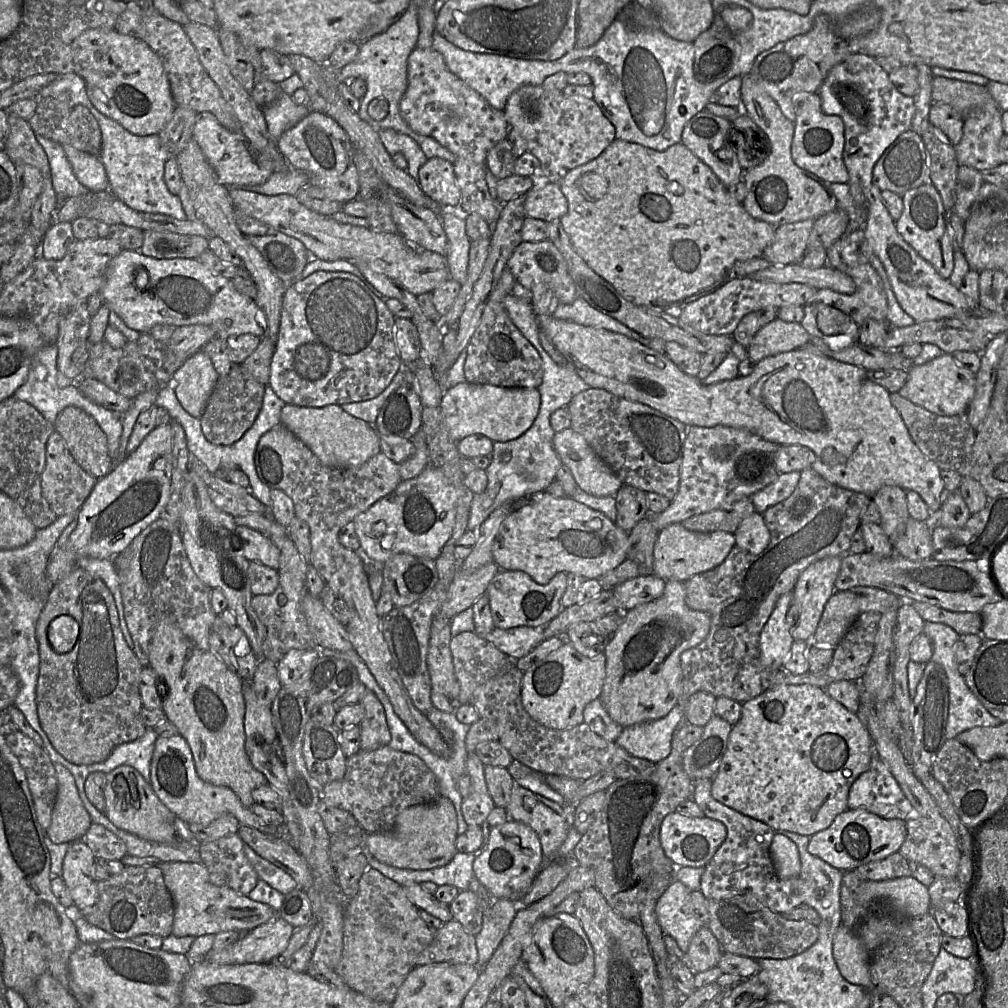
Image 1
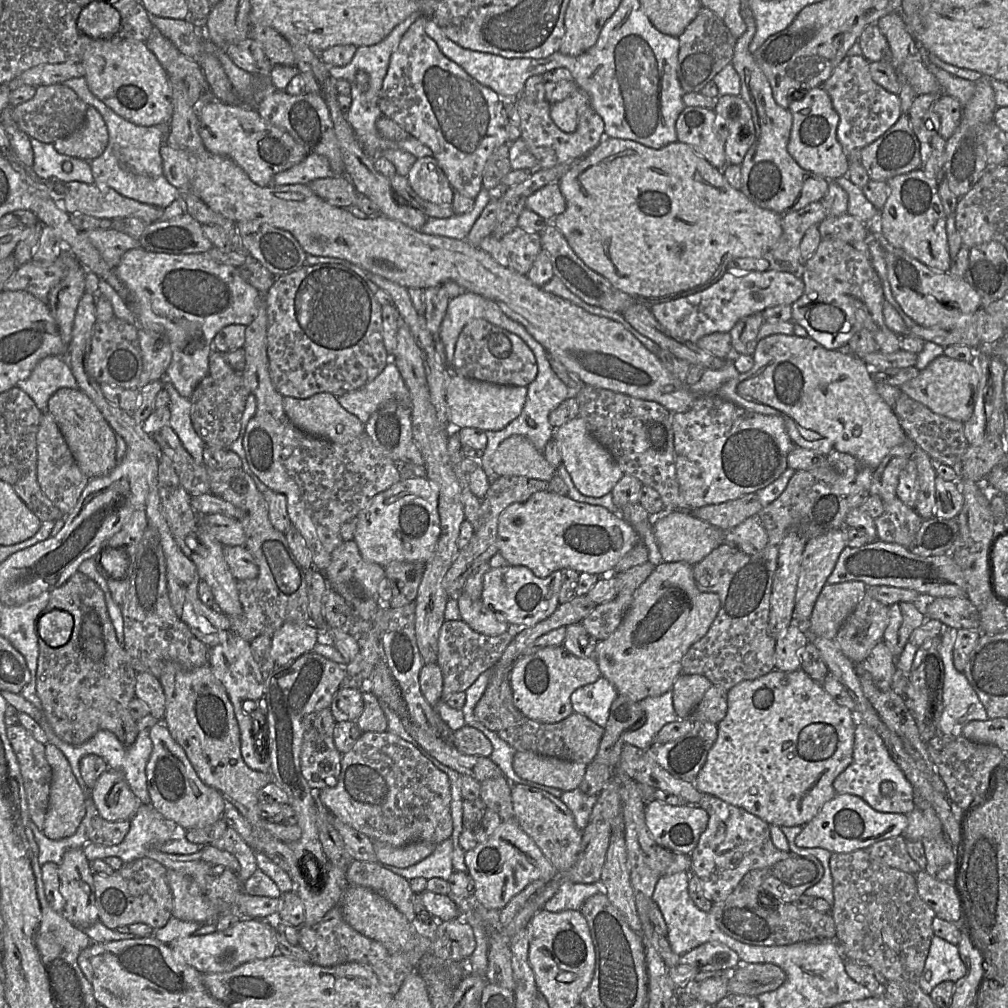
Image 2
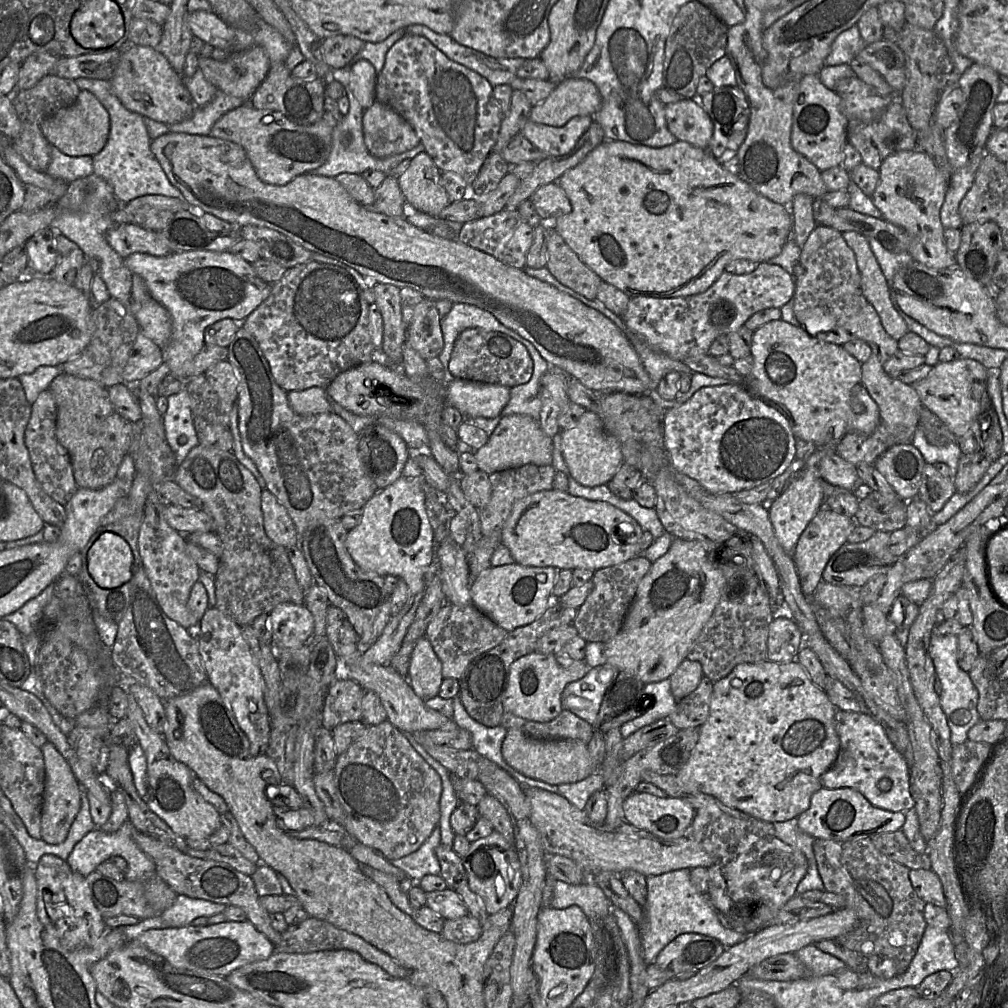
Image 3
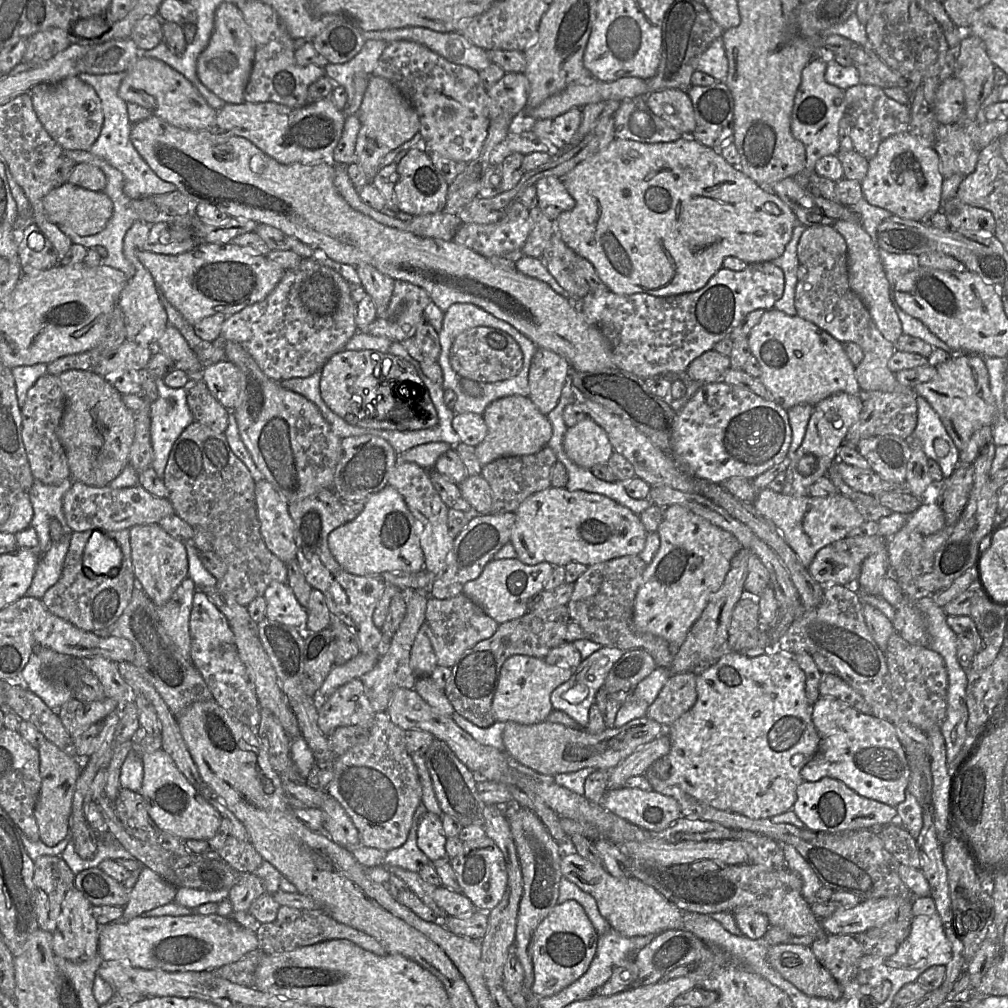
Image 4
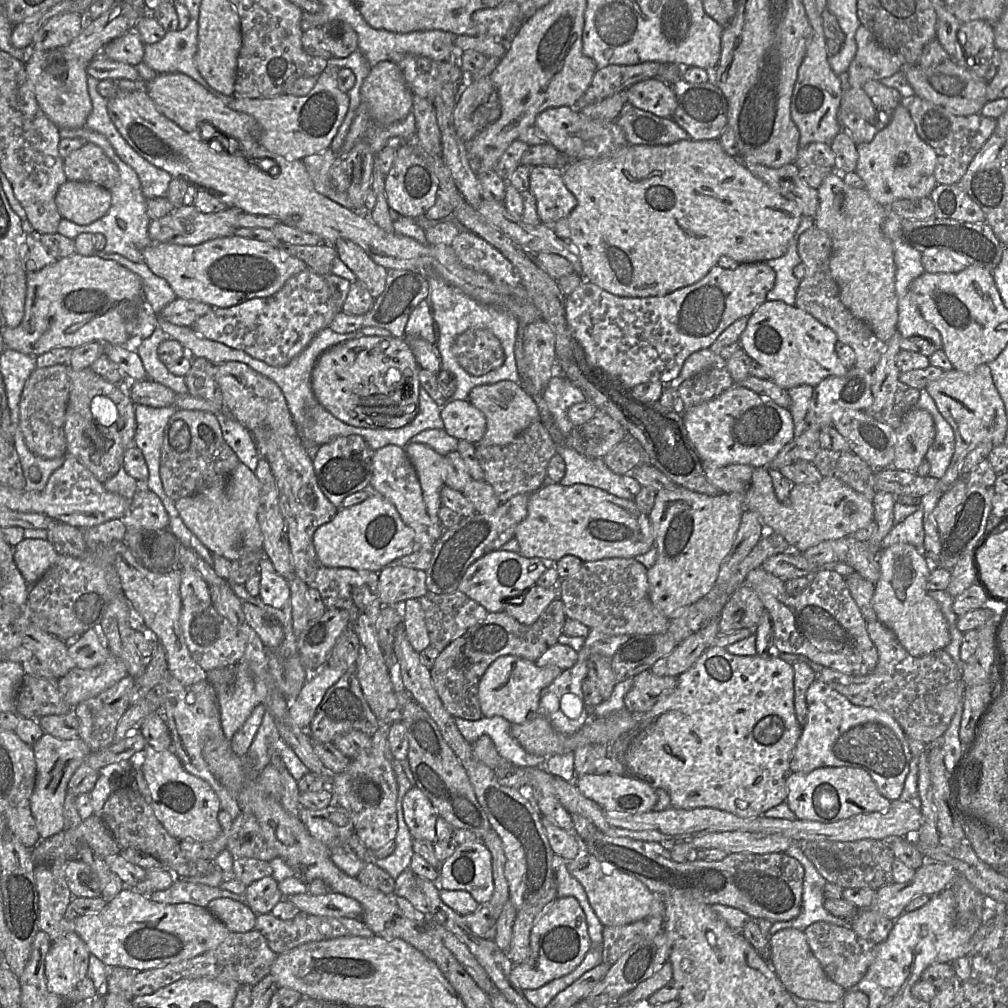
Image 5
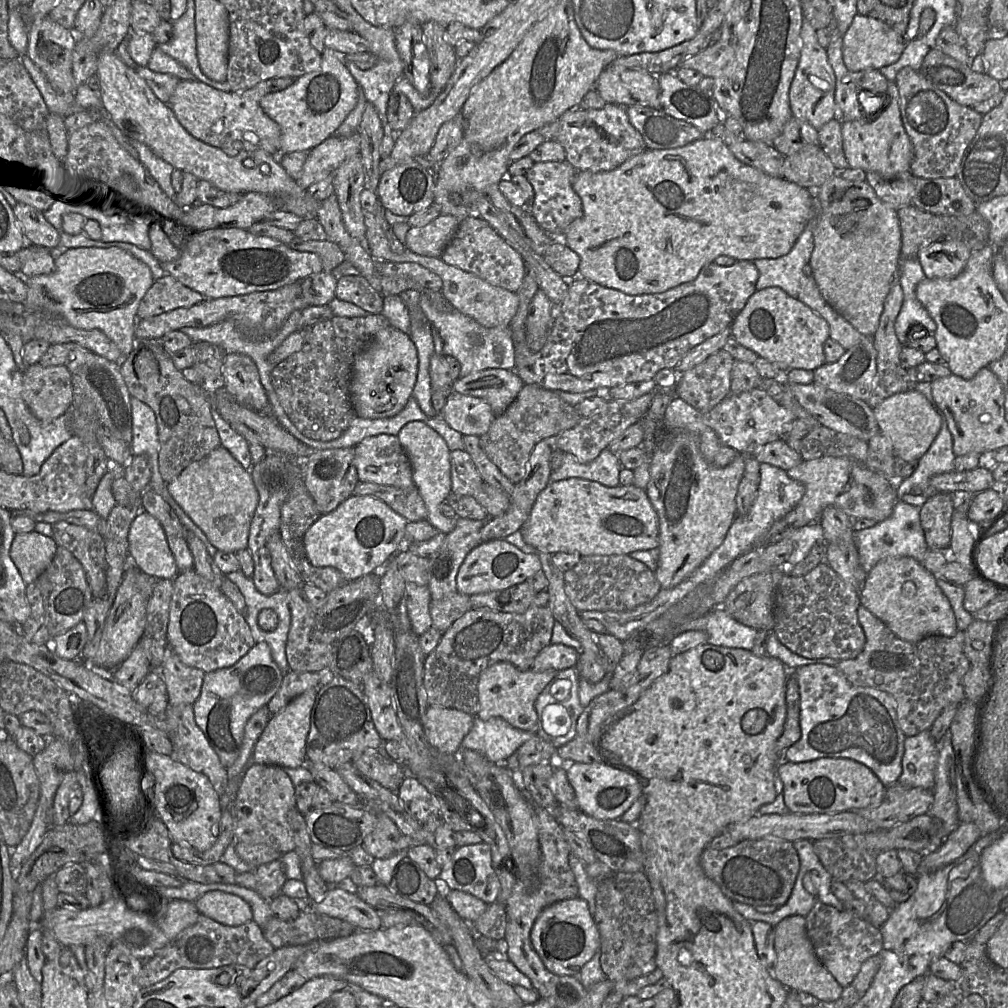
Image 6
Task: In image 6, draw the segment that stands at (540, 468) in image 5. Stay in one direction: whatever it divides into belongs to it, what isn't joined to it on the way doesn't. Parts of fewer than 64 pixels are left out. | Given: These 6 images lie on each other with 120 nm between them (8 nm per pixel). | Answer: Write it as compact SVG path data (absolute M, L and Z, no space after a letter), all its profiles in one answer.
M524 384L513 402L494 419L487 433L480 436L480 445L490 461L513 484L517 484L526 474L535 445L573 428L581 418L576 407L563 401L556 391L535 384Z

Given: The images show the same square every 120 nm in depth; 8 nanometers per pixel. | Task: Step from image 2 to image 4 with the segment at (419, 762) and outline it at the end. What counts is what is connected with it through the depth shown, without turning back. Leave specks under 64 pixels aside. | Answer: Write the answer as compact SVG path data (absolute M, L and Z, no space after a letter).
M379 716L369 729L367 740L349 749L334 761L333 779L326 794L334 798L356 827L361 845L389 852L407 840L413 819L422 804L422 786L411 755L406 750L405 734L386 716Z

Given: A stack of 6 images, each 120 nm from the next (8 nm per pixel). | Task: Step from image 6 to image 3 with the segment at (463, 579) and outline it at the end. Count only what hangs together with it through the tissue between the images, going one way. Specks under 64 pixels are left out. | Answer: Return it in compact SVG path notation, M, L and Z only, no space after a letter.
M516 562L489 567L480 573L469 588L472 604L510 632L530 624L545 612L554 600L552 589L559 571L554 567L527 567Z

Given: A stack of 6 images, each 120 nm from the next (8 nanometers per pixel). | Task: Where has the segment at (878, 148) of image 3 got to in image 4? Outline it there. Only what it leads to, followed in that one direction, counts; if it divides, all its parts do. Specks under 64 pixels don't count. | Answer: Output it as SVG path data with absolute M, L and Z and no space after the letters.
M858 84L844 91L846 114L848 116L849 135L854 150L867 160L872 159L881 142L895 134L909 132L910 108L889 98L878 86Z

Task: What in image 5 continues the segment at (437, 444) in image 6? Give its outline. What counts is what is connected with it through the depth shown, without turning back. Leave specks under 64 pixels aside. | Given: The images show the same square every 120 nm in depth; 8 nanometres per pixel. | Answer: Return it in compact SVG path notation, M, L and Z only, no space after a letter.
M409 442L404 449L416 470L427 513L433 522L440 523L440 491L445 485L444 457L422 443Z

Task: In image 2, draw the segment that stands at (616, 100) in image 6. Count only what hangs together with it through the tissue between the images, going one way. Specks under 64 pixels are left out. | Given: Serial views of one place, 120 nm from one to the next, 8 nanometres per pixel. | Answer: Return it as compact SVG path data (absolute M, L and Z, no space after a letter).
M686 106L676 121L677 140L686 143L711 165L724 169L728 162L724 142L721 141L721 123L713 109Z

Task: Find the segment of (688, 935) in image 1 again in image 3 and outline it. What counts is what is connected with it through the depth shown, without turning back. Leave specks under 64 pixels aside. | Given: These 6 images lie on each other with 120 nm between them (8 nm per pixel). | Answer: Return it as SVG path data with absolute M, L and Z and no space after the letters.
M682 868L660 875L647 877L647 901L644 905L645 919L638 923L643 958L654 964L660 951L674 938L684 933L700 933L719 940L726 948L741 932L724 927L718 919L716 909L709 896L697 891L691 882L691 870Z

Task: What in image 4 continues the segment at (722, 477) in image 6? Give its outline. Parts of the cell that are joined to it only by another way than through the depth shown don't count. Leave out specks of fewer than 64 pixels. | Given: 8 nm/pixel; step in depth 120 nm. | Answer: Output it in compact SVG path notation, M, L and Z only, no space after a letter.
M680 505L663 510L663 519L656 531L660 547L643 572L633 607L633 626L641 633L661 637L676 645L676 651L684 642L692 625L699 619L711 596L719 590L730 569L734 555L742 547L731 533L711 524Z

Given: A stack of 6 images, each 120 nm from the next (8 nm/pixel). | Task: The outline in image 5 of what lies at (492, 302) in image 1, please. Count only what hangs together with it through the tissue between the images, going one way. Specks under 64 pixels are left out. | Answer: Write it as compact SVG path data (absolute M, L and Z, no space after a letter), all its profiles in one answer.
M470 328L461 333L452 352L458 364L473 376L482 376L499 368L505 359L499 339L483 328Z

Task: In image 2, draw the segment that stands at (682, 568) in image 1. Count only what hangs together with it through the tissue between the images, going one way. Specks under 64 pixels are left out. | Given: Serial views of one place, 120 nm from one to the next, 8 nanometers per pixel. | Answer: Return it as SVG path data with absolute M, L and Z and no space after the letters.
M691 511L665 512L653 518L653 533L663 562L683 561L692 566L726 542L726 532L695 518Z

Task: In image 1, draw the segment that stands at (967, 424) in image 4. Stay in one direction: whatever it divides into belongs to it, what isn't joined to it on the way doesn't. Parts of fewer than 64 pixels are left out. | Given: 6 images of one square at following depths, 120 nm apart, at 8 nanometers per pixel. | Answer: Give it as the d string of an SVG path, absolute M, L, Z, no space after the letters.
M942 354L923 365L913 365L908 379L898 392L902 397L939 416L966 413L976 391L976 374L960 365L951 354Z

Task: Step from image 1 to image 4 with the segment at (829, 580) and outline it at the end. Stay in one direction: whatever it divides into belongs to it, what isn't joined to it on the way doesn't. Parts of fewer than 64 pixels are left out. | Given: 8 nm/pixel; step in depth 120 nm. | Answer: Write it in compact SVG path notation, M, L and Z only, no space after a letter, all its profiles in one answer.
M767 487L758 491L753 506L773 522L806 569L820 549L847 537L852 529L865 522L853 502L841 493L828 497L796 497L774 492Z

